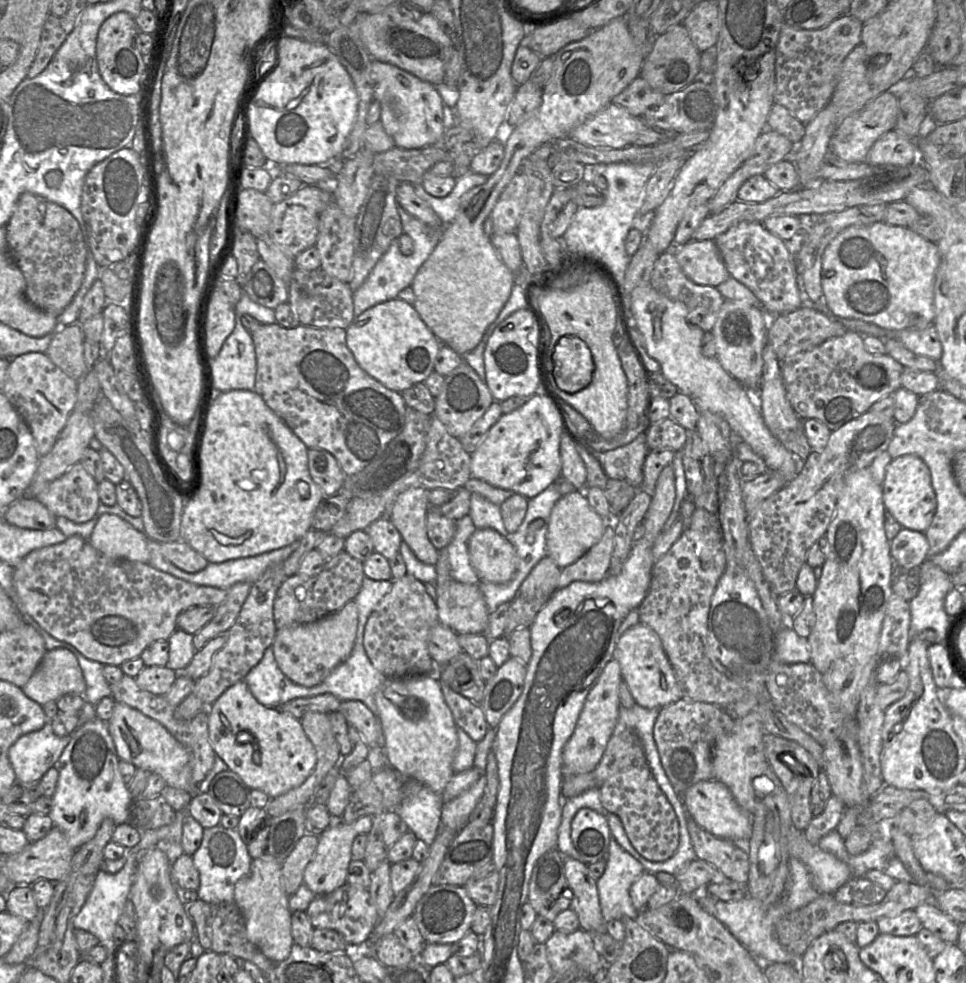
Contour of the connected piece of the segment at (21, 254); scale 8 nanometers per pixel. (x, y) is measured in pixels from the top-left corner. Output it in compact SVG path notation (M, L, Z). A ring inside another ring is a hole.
M24 192L6 224L6 240L12 260L24 275L27 300L58 317L79 290L85 273L87 247L77 220L64 207Z

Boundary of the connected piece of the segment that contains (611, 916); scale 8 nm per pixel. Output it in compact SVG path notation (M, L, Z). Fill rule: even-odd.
M610 830L609 858L602 876L596 880L605 923L622 918L636 919L639 911L630 897L632 884L647 870L617 842Z

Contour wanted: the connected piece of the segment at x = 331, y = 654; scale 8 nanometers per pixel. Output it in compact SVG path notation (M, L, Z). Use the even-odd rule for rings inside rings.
M354 600L317 621L294 624L277 630L272 648L278 667L293 683L313 687L321 683L351 654L358 626L358 607Z

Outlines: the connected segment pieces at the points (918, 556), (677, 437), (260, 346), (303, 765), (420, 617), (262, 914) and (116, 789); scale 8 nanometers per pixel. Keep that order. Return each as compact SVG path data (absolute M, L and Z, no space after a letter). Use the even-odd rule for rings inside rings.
M902 528L890 542L890 554L899 571L916 571L930 556L924 532Z
M668 417L660 422L650 424L645 432L649 450L681 450L687 439L687 431Z
M278 323L261 324L251 333L255 346L257 372L253 391L259 394L267 406L291 429L291 431L306 445L308 449L322 449L332 454L338 461L345 476L357 474L371 462L379 458L390 441L397 437L404 428L406 404L402 394L386 388L379 381L366 373L355 360L347 347L346 329L316 328L299 325L295 328L284 328Z
M244 680L229 687L208 709L209 740L216 756L221 758L229 770L238 774L251 789L267 794L271 799L299 787L313 772L317 756L315 748L303 730L301 721L294 716L269 708L259 703ZM241 731L249 732L254 742L239 744L236 741Z
M410 575L392 580L391 590L371 612L364 629L364 648L372 665L387 678L430 675L436 665L428 649L430 630L440 623L437 606L424 583Z
M273 857L253 859L250 871L234 888L234 902L244 917L248 940L275 963L285 960L294 944L288 898L282 884L282 863Z
M95 718L75 729L54 765L59 778L48 816L54 827L66 835L74 850L90 841L106 818L111 818L116 825L130 823L134 799L119 771L119 761L107 722Z

